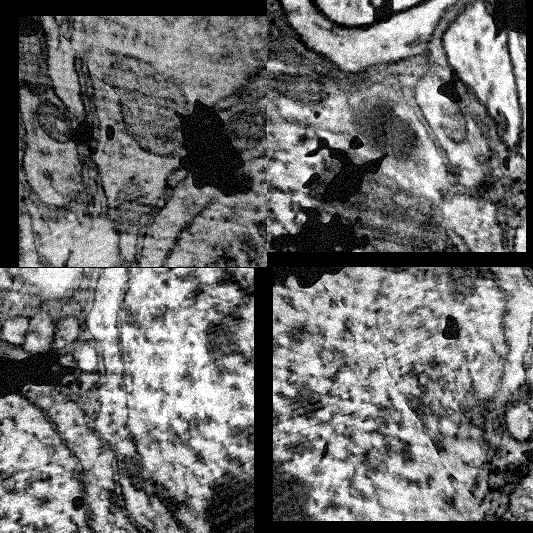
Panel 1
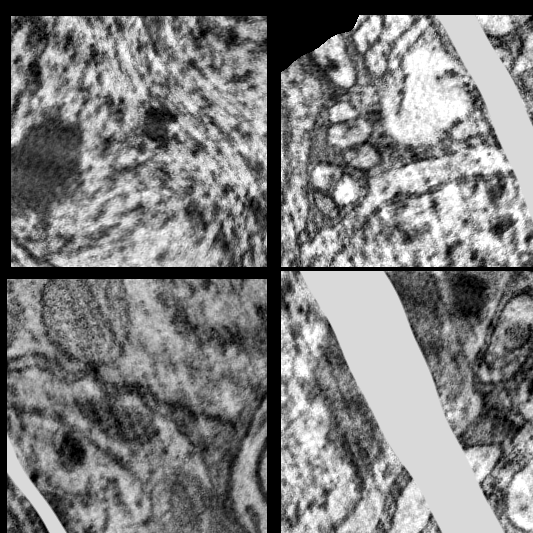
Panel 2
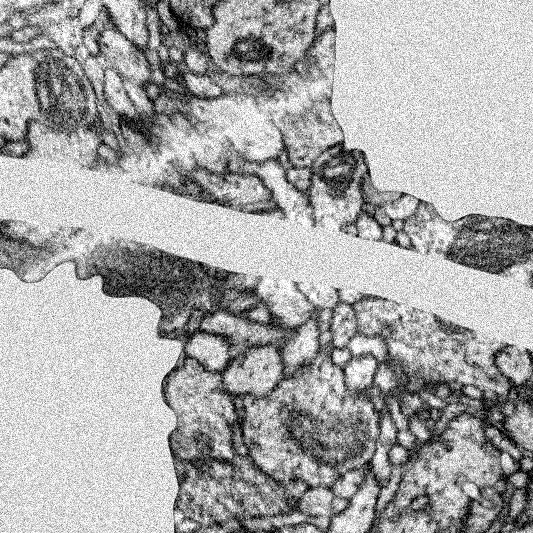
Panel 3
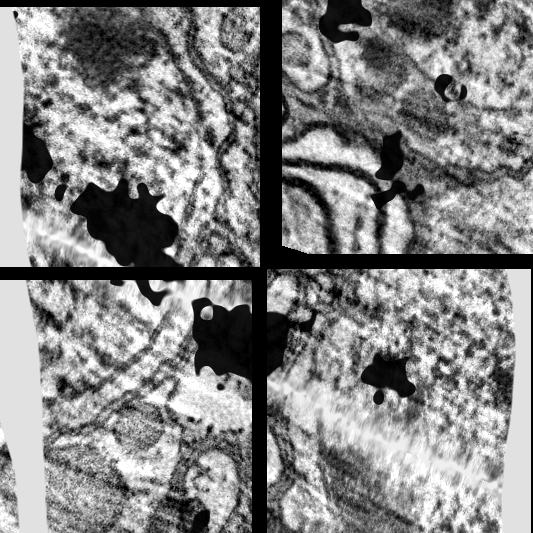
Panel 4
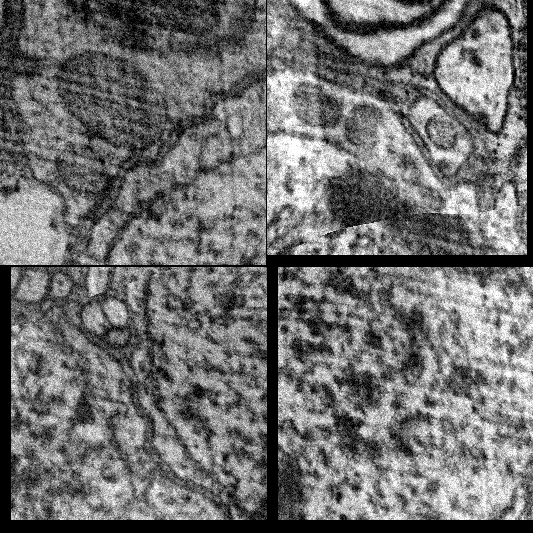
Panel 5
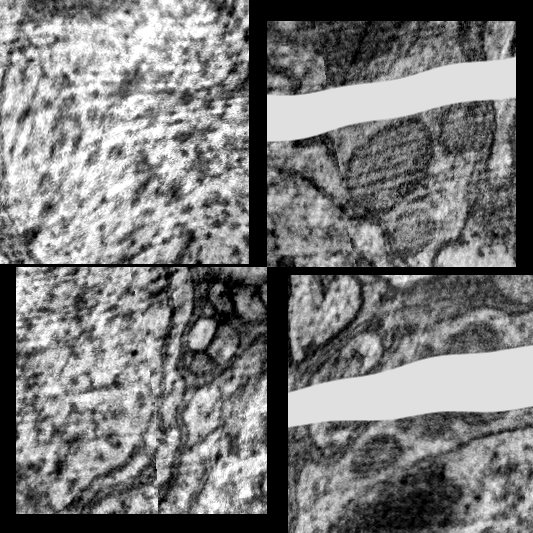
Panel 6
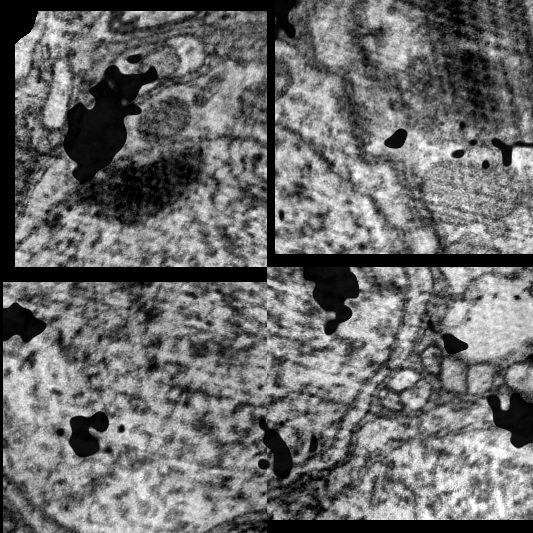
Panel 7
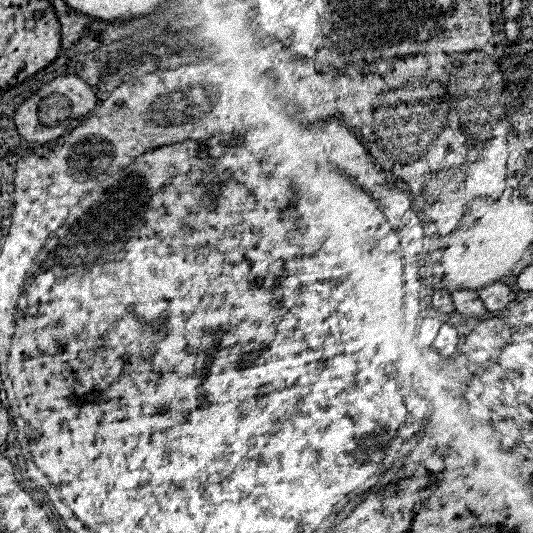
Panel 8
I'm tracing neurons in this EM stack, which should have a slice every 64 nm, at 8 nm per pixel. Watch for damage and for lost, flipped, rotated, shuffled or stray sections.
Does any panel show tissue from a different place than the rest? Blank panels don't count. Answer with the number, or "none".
3

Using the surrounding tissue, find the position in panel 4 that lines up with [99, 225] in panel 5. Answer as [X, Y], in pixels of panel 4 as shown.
[142, 378]

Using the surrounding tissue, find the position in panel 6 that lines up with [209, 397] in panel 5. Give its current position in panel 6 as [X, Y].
[98, 391]

